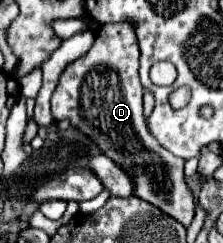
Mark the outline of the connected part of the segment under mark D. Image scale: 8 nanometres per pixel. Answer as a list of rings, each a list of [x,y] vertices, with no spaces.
[[[103,25],[95,33],[93,47],[69,63],[51,99],[53,119],[67,119],[71,127],[89,137],[105,157],[115,161],[135,185],[133,195],[159,207],[163,213],[189,225],[195,215],[195,199],[185,183],[181,157],[175,157],[149,135],[143,117],[143,87],[139,83],[139,41],[133,25]]]

